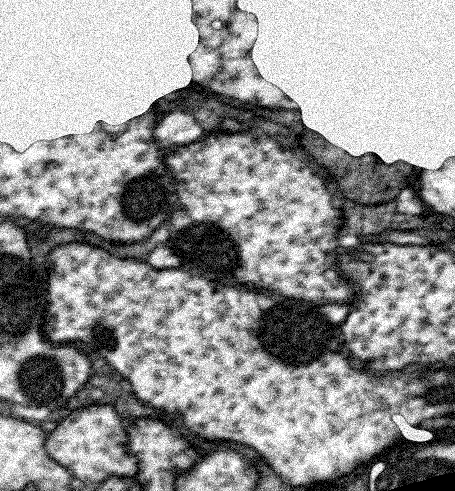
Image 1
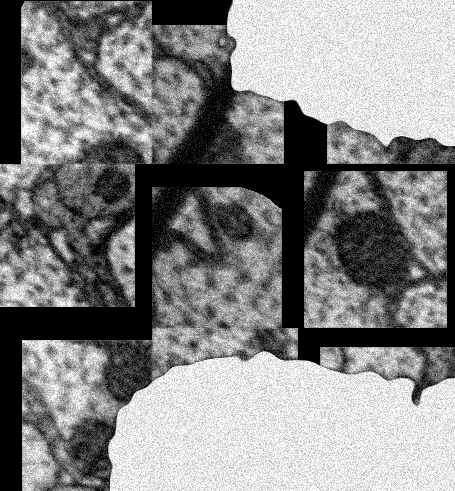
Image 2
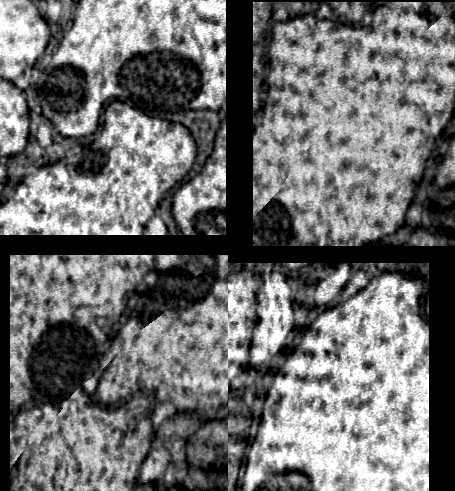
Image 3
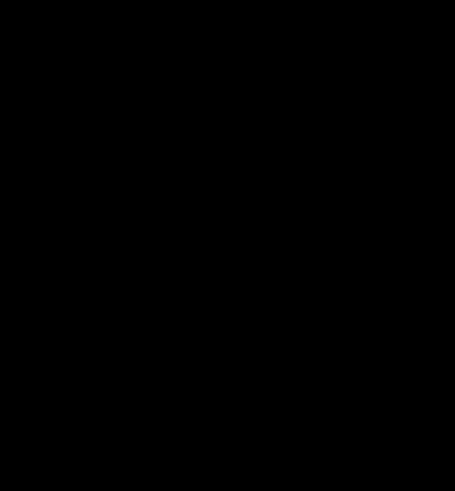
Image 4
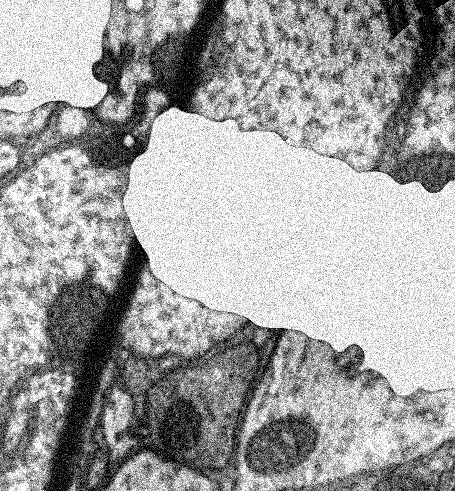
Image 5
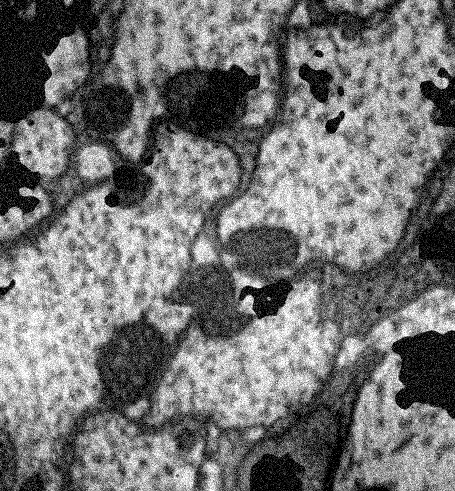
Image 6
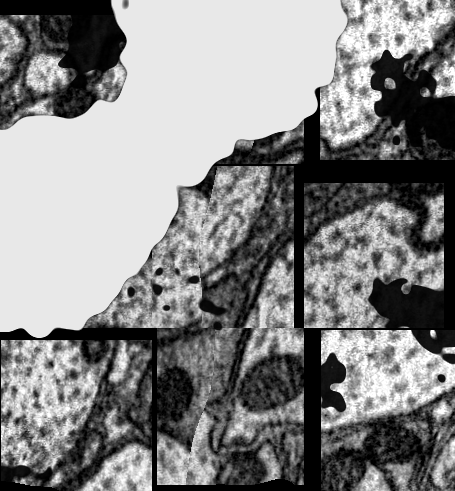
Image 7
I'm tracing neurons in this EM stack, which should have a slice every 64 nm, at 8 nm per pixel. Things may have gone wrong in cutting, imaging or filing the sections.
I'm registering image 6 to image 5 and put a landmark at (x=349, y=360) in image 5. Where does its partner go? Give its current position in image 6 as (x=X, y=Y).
(x=425, y=424)

